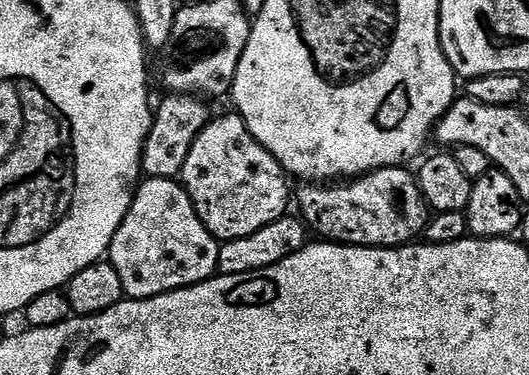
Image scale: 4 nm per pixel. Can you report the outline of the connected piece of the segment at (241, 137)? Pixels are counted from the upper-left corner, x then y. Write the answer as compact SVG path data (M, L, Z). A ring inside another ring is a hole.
M229 113L211 118L192 141L192 147L188 149L188 155L182 165L180 182L185 187L190 203L193 205L200 221L219 241L248 237L248 233L256 233L256 229L264 229L264 225L272 225L272 221L283 218L287 214L286 206L292 203L292 187L288 182L288 176L282 170L276 157L268 153L248 133L246 123L237 113Z

